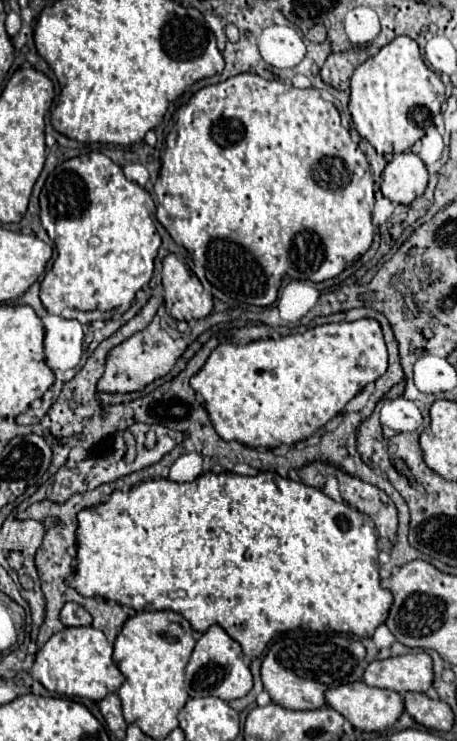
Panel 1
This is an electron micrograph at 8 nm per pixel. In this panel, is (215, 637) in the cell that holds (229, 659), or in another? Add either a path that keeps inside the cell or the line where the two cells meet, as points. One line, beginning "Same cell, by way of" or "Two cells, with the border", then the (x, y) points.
Same cell, by way of (228, 654)

